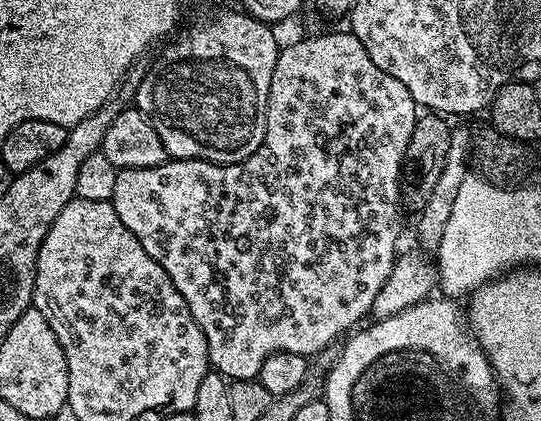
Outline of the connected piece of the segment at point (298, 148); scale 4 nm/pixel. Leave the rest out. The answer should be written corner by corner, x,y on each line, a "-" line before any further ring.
349,30
330,31
327,35
314,35
311,39
302,39
299,43
290,43
281,48
276,61
276,69
272,69
272,81
268,89
268,105
266,106
266,136
260,145
260,149
256,149
256,153
252,153
244,161
239,163
209,163
203,159
170,159
161,163
159,167
127,167
119,170
116,177
116,189
114,190
114,198
112,200
116,213
120,217
120,221
124,221
124,225
136,237
136,241
140,241
140,245
144,245
144,253
148,253
148,257
152,257
152,261
156,261
160,265
160,269
164,269
164,273
168,273
168,277
172,281
172,285
176,285
176,289
180,293
180,297
184,297
184,301
188,305
188,309
192,313
192,317
196,321
196,325
200,325
200,329
204,333
204,337
208,341
208,357
210,358
210,366
218,374
226,376
227,380
231,379
257,379
260,369
264,365
264,361
268,361
268,357
272,357
272,353
283,351
284,353
296,353
307,357
317,356
331,346
330,342
338,338
340,335
345,336
351,329
357,328
363,322
362,318
369,316
373,309
373,301
376,295
383,288
384,283
388,279
388,275
392,273
394,261
400,254
398,248
398,238
402,235
402,199
404,203
404,191
398,188
398,174
402,171
402,158
407,158
408,152
411,150
410,138
412,137
412,129
416,125
420,114
420,108
414,102
412,93
408,93
408,89
404,89
404,85
400,85
400,81
396,81
396,77
392,77
392,73
384,73
384,69
380,69
380,65
376,65
376,61
372,61
372,57
368,57
368,49
364,49
364,45

